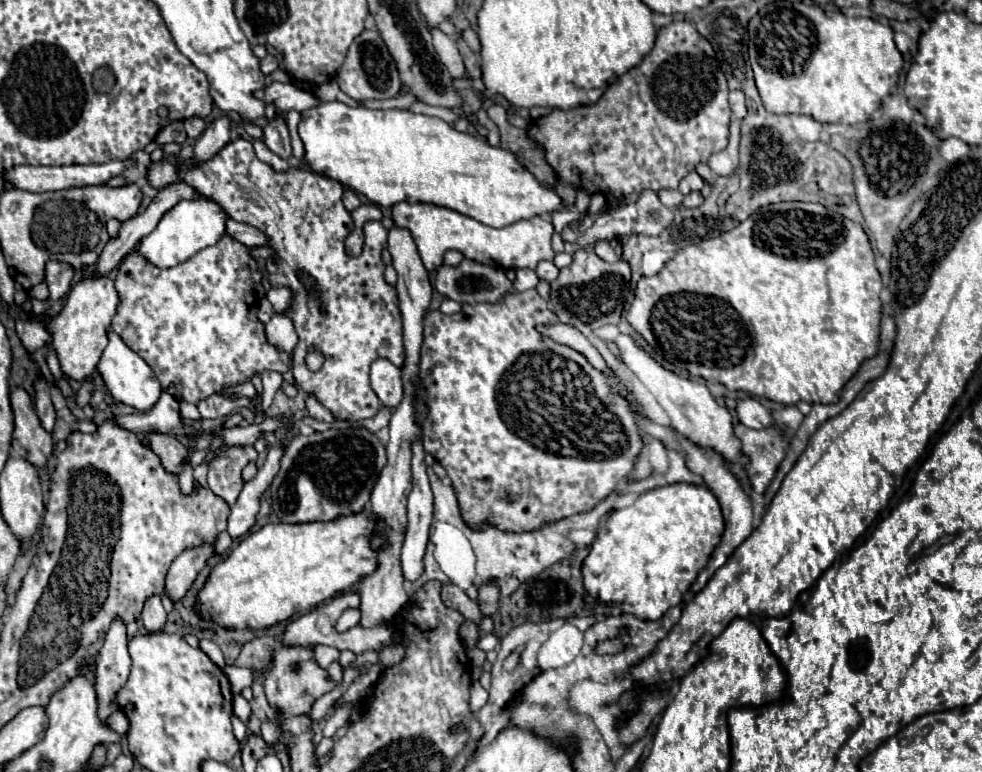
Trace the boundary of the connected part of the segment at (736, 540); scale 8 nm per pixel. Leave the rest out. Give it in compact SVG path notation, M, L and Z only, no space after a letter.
M632 410L632 414L634 414L634 420L636 420L638 428L640 428L644 434L660 440L668 450L680 452L680 454L686 458L686 466L690 468L690 472L702 476L702 478L704 478L704 484L708 486L708 490L712 490L712 494L714 494L714 496L718 498L718 502L720 502L720 508L722 508L722 514L724 514L724 522L726 522L726 530L724 530L724 534L722 534L720 544L714 548L714 552L712 552L712 556L710 556L710 562L708 562L706 568L698 574L698 580L696 580L696 582L698 582L698 588L704 588L706 582L714 576L714 572L716 572L718 568L722 568L722 566L726 564L726 560L730 558L730 554L750 536L750 532L752 532L752 504L750 504L750 496L748 496L748 492L740 486L738 478L730 472L730 468L728 468L728 464L726 464L726 460L724 460L722 454L718 454L718 452L712 450L712 448L704 448L704 446L698 446L698 444L690 442L690 440L688 440L686 436L682 436L680 432L676 432L676 430L672 430L672 428L668 428L668 426L660 426L660 424L652 422L648 416L644 416L644 414L638 412L638 410Z

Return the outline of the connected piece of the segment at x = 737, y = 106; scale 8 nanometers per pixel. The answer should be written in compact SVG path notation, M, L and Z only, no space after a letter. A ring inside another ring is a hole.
M734 90L730 92L730 108L732 108L732 114L736 118L744 118L746 116L746 104L744 104L744 94L740 90Z

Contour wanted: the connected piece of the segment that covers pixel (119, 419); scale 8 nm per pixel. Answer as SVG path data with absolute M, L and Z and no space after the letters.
M162 392L156 408L152 408L146 414L128 414L128 416L112 416L112 420L130 432L136 434L170 434L170 436L188 436L188 438L200 438L200 436L208 436L214 432L206 432L206 430L196 430L192 426L184 426L180 420L180 408L178 402L172 402L172 396L168 396L166 392Z

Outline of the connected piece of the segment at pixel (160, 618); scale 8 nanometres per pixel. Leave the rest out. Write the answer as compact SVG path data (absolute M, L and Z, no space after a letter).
M154 594L154 596L150 596L146 600L140 618L142 618L142 624L144 624L144 628L148 632L158 632L164 626L164 622L166 622L166 610L164 610L164 606L160 602L160 596Z

